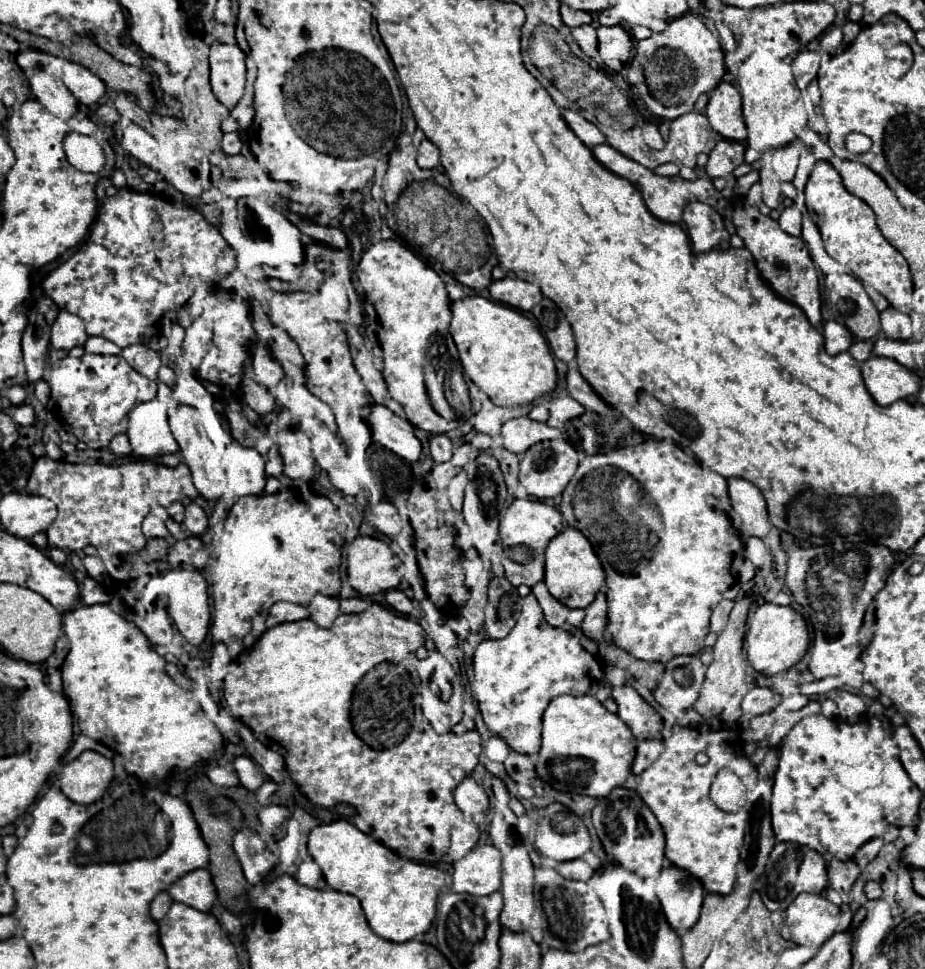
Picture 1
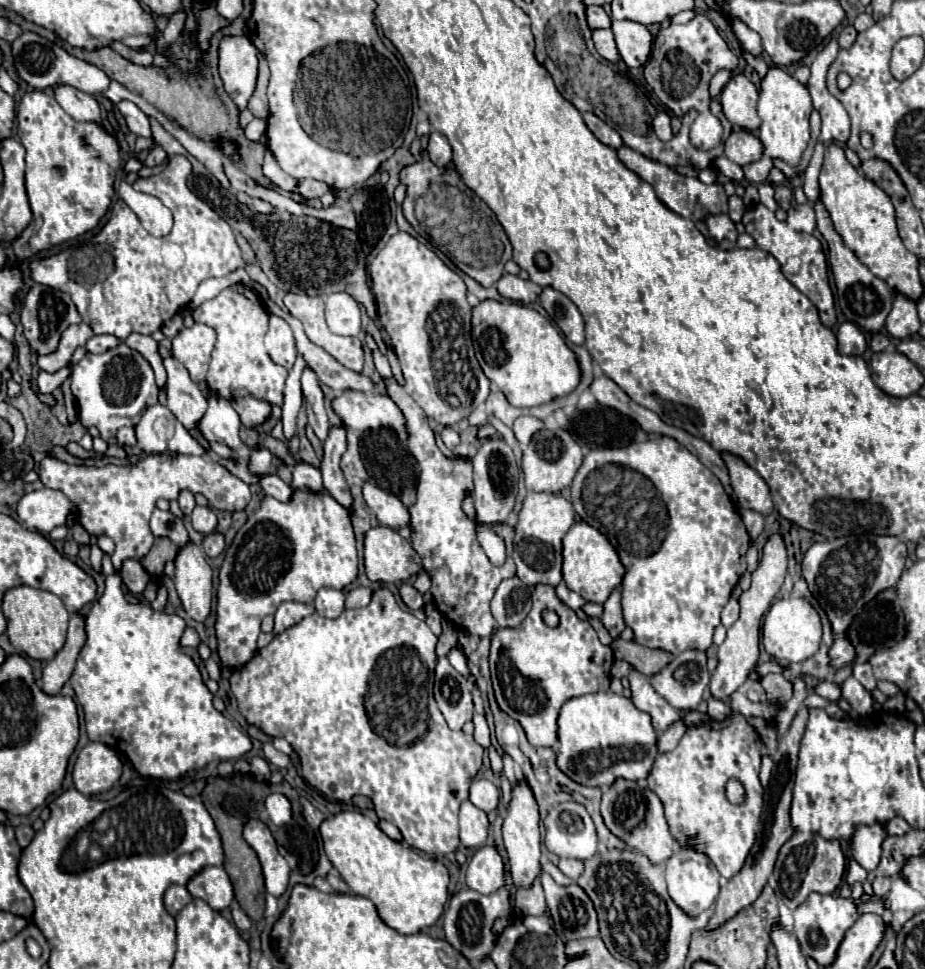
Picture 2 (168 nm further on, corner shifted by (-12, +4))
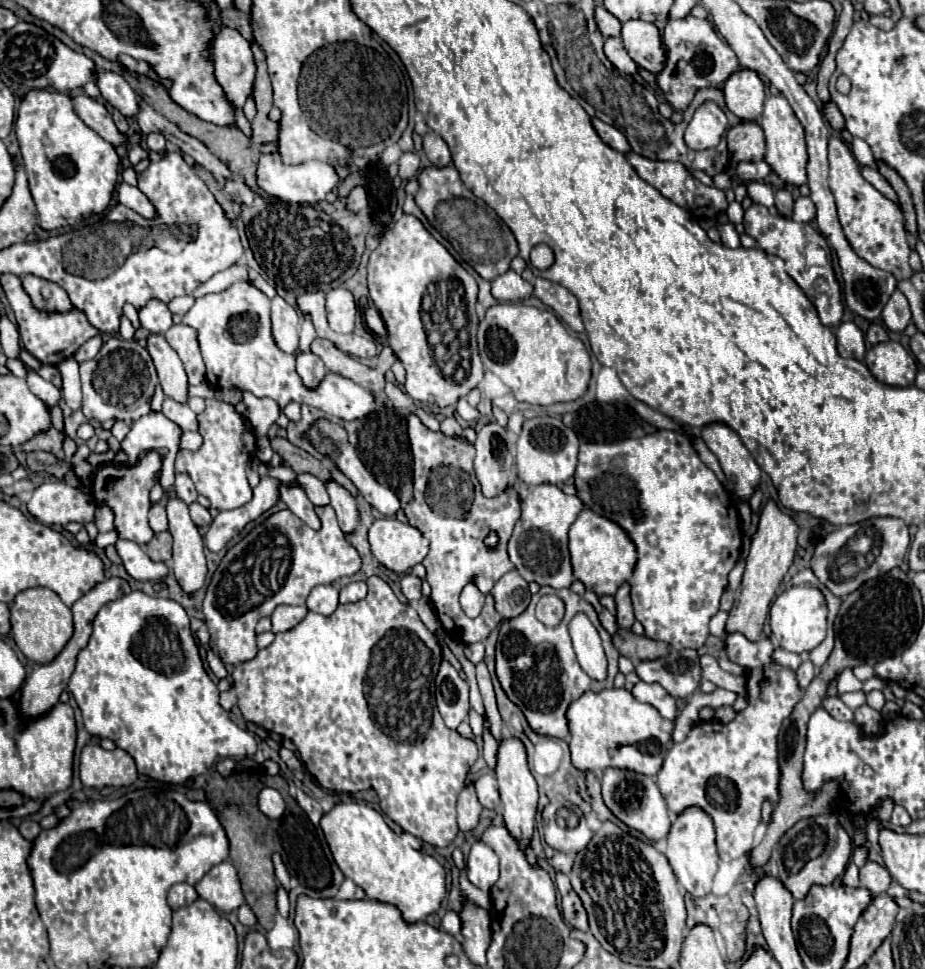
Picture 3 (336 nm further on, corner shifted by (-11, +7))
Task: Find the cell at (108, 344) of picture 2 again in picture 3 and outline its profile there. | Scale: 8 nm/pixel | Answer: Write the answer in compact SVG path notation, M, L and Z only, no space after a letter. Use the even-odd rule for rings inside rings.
M95 336L95 338L91 338L91 340L87 340L77 352L75 352L75 358L77 358L77 362L85 362L85 360L91 360L97 352L99 352L99 348L101 348L101 344L103 344L103 340L101 340L101 336Z

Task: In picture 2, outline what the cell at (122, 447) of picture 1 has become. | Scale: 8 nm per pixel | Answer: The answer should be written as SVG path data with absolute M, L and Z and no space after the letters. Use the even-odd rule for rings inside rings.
M122 427L122 429L118 431L116 439L118 439L118 443L120 443L122 447L132 447L132 445L136 445L136 433L134 433L132 427Z

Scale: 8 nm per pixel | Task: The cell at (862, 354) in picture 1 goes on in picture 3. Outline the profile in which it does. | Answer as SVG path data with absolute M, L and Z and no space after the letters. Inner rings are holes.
M873 322L871 326L869 326L869 330L867 330L867 340L871 342L871 344L879 344L879 342L887 342L889 338L887 338L887 330L881 326L881 324L877 324L877 322Z

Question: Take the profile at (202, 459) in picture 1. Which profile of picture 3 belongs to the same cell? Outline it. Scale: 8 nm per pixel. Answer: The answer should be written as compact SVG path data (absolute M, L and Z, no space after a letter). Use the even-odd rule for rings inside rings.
M149 334L147 350L157 368L165 396L179 402L187 402L187 374L183 372L183 362L179 360L177 352L167 344L165 336Z

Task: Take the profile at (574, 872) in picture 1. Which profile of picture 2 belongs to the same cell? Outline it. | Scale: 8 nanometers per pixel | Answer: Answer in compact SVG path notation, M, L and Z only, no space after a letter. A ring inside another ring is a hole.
M560 859L558 869L560 869L566 877L570 877L572 881L576 881L576 879L584 873L584 863L582 863L580 859Z

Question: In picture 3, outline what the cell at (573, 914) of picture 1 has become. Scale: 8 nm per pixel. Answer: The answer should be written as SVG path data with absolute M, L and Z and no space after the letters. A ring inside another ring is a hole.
M569 892L567 896L563 896L563 902L561 902L561 908L563 908L563 918L569 926L573 928L579 928L579 930L587 930L589 924L587 924L587 912L579 900L579 896L575 892Z

